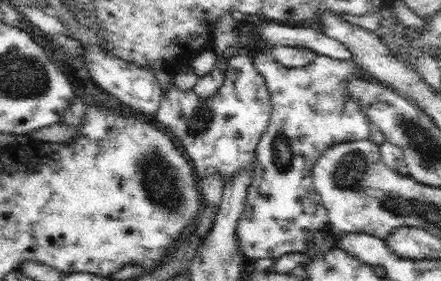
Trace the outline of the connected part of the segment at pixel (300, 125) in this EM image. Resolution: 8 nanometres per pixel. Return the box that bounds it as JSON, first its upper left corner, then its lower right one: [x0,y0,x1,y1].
[236,54,373,258]

